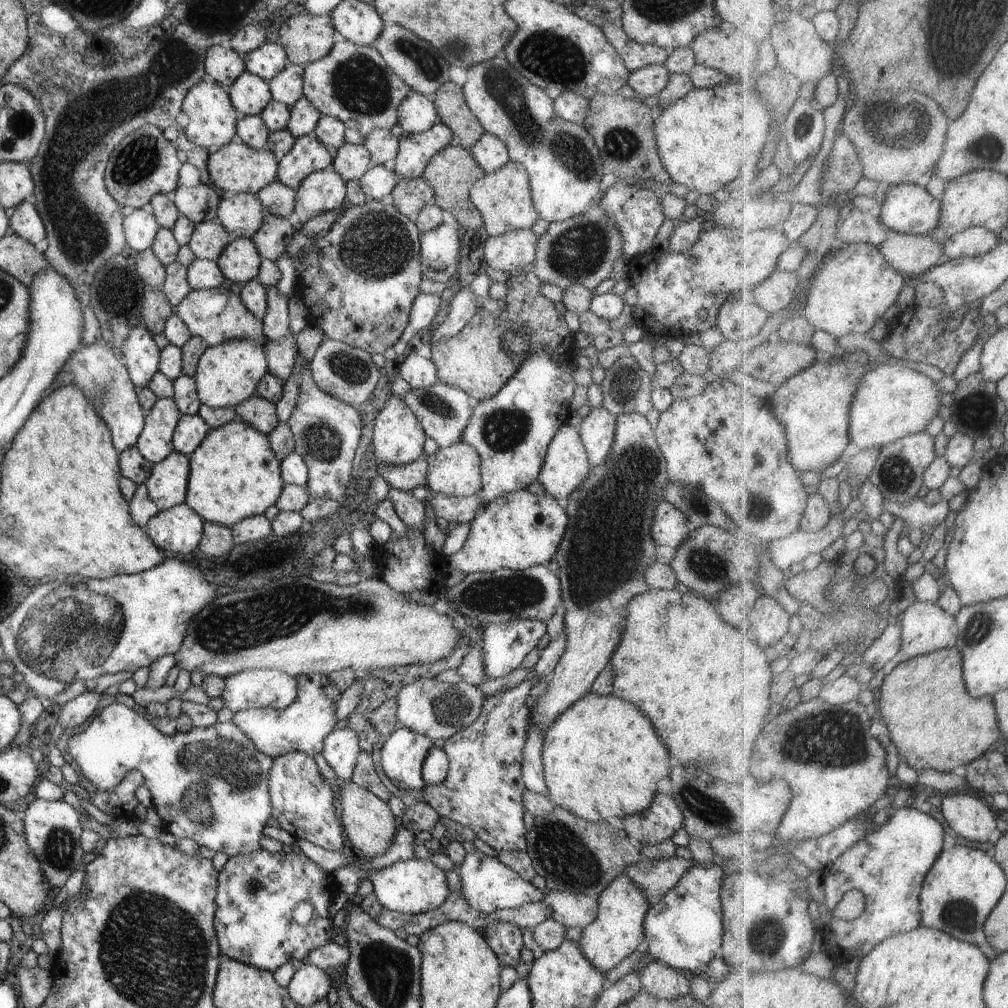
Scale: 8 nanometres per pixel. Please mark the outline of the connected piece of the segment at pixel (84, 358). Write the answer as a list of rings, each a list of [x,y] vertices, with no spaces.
[[[104,342],[82,345],[72,357],[69,357],[63,371],[52,384],[52,388],[60,385],[75,385],[83,390],[96,413],[108,426],[114,449],[119,454],[137,444],[146,423],[146,414],[137,400],[136,387],[129,378],[121,356],[122,354]]]

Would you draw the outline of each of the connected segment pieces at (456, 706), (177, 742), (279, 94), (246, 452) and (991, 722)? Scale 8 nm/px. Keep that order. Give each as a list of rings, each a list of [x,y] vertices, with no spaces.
[[[418,678],[407,683],[396,698],[398,726],[422,734],[430,741],[447,740],[463,727],[469,726],[481,714],[484,694],[476,685],[461,681],[457,684],[440,682],[434,678]]]
[[[114,703],[104,708],[86,730],[68,740],[68,750],[82,775],[99,790],[111,790],[129,771],[139,771],[144,776],[144,786],[152,795],[153,808],[160,816],[161,826],[176,840],[192,839],[200,848],[213,850],[215,854],[222,852],[229,858],[262,849],[263,830],[272,815],[269,773],[274,759],[257,750],[232,720],[205,728],[194,727],[186,733],[164,735],[128,706]]]
[[[288,63],[268,81],[271,99],[291,108],[303,96],[303,70],[302,65]]]
[[[242,420],[231,421],[212,429],[196,451],[189,457],[189,476],[185,504],[193,509],[204,522],[234,527],[243,519],[264,515],[280,497],[285,483],[281,478],[280,460],[272,451],[268,438],[257,432],[251,425]]]
[[[957,647],[920,655],[899,664],[885,678],[882,690],[884,696],[879,706],[882,712],[879,714],[880,718],[886,718],[889,734],[892,734],[894,742],[898,744],[901,760],[908,758],[906,763],[919,772],[932,768],[952,773],[958,766],[970,766],[985,756],[990,748],[1004,737],[994,696],[971,696],[965,678],[965,657]]]

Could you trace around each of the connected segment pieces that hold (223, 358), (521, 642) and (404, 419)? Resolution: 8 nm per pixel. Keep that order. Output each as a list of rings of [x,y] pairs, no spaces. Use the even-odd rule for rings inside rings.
[[[266,338],[232,340],[209,347],[200,356],[193,377],[200,403],[216,409],[234,408],[254,396],[257,385],[267,374],[264,351],[266,341],[268,341]]]
[[[517,619],[508,623],[490,624],[483,629],[482,651],[484,673],[488,679],[500,679],[518,669],[524,658],[538,646],[540,638],[547,633],[547,625],[535,619]]]
[[[391,395],[386,406],[376,416],[374,436],[372,436],[372,450],[378,463],[388,467],[403,466],[412,463],[423,455],[425,433],[416,416],[403,404],[402,396]]]

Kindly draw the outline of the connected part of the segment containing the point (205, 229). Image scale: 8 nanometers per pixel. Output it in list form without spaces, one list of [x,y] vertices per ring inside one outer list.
[[[217,220],[205,221],[194,226],[187,246],[196,259],[216,261],[233,240]]]

